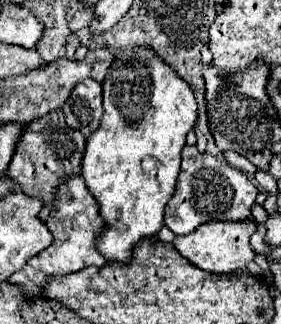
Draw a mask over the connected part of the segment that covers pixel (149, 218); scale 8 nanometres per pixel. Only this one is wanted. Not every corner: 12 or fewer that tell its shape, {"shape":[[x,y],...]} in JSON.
{"shape":[[116,50],[82,178],[96,248],[128,264],[164,226],[192,88]]}

